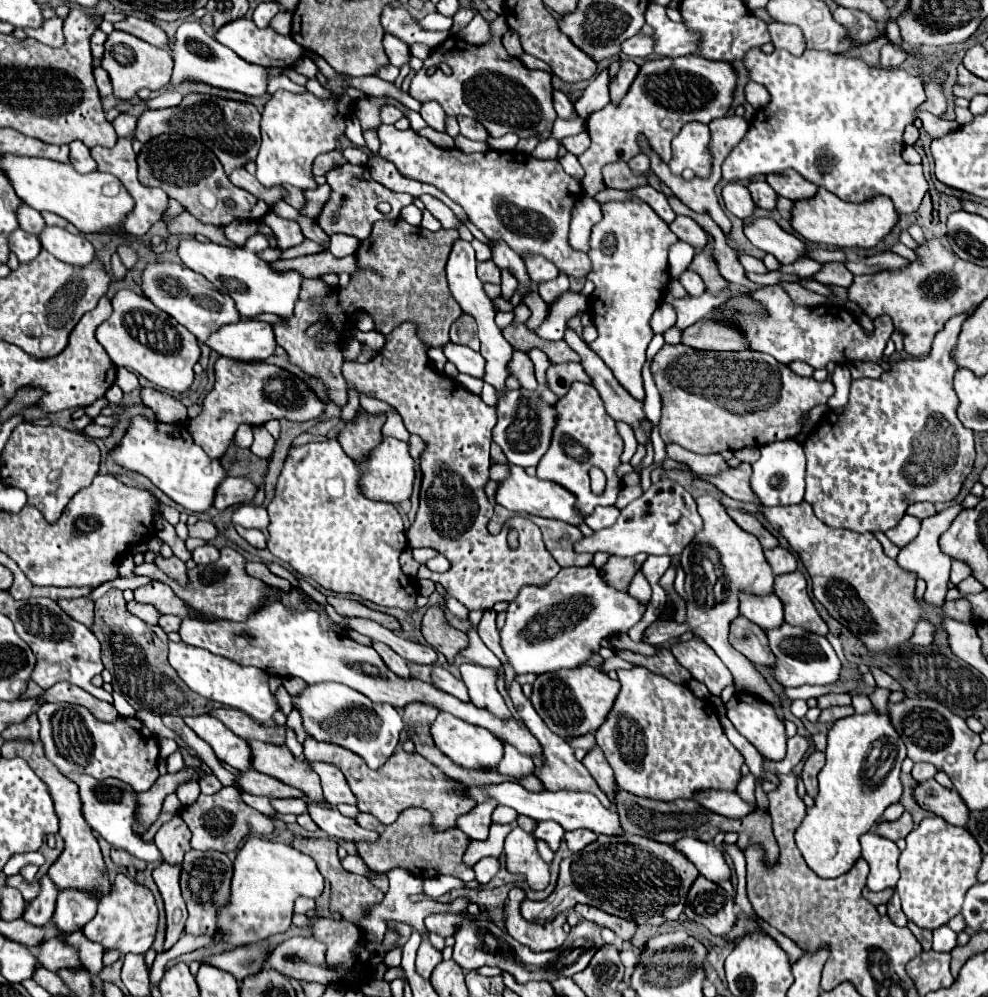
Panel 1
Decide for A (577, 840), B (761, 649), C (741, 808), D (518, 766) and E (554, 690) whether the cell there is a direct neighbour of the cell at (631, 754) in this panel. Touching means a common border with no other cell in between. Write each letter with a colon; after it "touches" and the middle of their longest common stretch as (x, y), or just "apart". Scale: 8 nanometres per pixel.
A: apart
B: apart
C: touches (712, 788)
D: apart
E: touches (611, 708)

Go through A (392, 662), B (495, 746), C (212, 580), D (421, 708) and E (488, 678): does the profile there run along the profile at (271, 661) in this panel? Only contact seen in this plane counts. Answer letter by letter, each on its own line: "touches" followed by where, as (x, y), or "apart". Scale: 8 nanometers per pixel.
A: touches (388, 667)
B: touches (472, 723)
C: touches (235, 620)
D: touches (423, 701)
E: touches (490, 712)

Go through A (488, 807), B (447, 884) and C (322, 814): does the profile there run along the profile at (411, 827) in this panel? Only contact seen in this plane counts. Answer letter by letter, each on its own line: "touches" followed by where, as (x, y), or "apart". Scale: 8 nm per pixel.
A: touches (464, 832)
B: touches (447, 875)
C: touches (368, 830)

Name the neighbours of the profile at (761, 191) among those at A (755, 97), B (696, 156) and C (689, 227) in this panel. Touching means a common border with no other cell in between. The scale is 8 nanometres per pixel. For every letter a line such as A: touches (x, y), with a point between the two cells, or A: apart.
A: apart
B: apart
C: apart

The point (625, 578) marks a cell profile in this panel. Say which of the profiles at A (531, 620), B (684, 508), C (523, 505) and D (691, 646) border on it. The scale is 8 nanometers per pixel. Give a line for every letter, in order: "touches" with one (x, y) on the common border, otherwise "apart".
A: touches (608, 584)
B: touches (630, 556)
C: apart
D: apart

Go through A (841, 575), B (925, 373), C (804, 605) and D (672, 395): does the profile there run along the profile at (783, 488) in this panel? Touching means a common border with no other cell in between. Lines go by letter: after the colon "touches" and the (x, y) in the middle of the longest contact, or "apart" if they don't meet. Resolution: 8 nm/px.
A: touches (781, 505)
B: touches (805, 471)
C: apart
D: touches (777, 440)

